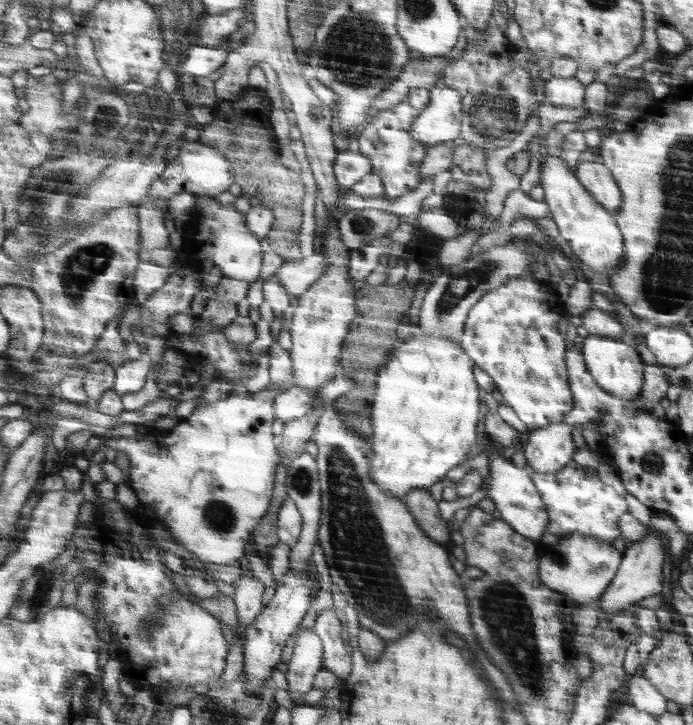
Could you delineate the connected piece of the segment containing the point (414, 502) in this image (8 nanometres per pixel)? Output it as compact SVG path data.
M414 489L405 498L409 510L412 512L420 528L442 546L450 546L454 542L455 528L452 520L443 520L439 512L438 502L432 497L429 490Z

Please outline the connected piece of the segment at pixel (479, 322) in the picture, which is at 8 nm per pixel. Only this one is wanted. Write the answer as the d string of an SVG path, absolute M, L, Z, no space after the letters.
M522 276L489 290L470 309L463 333L456 340L465 349L465 353L473 358L475 366L494 379L498 392L503 396L503 402L516 412L530 431L562 421L574 405L572 391L568 385L568 369L564 361L566 340L558 332L560 312L552 310L552 304L544 304L550 293L546 284L532 277Z

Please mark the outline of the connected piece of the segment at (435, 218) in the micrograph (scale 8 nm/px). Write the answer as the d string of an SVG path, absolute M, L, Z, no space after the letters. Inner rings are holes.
M436 208L428 210L428 212L418 212L418 226L420 229L426 228L430 230L435 236L446 239L454 239L462 233L466 233L466 229L470 229L469 224L458 223L446 209Z

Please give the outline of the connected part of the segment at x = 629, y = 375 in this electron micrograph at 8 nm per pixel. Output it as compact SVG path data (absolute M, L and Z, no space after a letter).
M588 335L581 349L585 364L590 374L597 380L598 386L606 390L608 394L620 398L620 400L636 400L641 396L645 384L644 364L638 356L638 352L632 348L632 343L618 338L608 336Z

